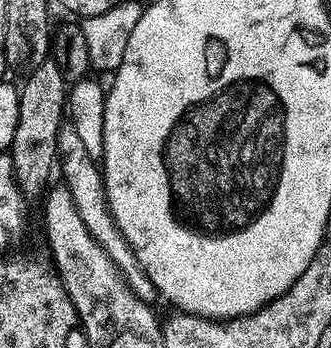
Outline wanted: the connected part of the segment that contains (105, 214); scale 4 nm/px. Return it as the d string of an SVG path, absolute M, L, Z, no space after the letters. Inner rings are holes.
M65 121L61 124L57 134L57 153L60 156L60 178L71 189L71 197L75 200L75 209L79 212L83 225L87 225L87 233L91 233L91 237L101 246L103 253L107 253L107 257L111 259L115 269L121 272L125 284L133 291L135 297L144 303L156 304L159 296L155 285L151 285L151 277L147 277L147 273L143 273L131 245L127 245L119 225L115 225L115 221L111 217L109 202L105 197L105 177L101 174L98 160L89 152L89 147L83 145L83 137L79 137L72 122Z

